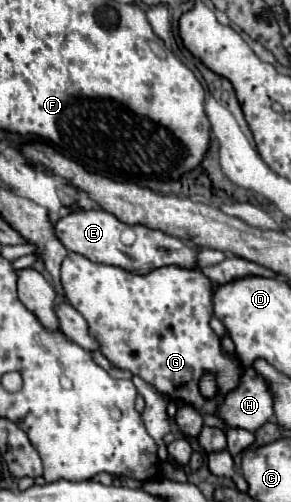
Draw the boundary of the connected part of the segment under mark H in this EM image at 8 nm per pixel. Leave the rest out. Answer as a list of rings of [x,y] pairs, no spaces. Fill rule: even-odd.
[[[252,367],[244,369],[238,387],[228,391],[224,401],[216,409],[216,417],[220,417],[226,427],[246,429],[246,431],[256,431],[266,421],[270,421],[272,415],[274,415],[274,399],[272,399],[272,393],[268,389],[268,383]]]

